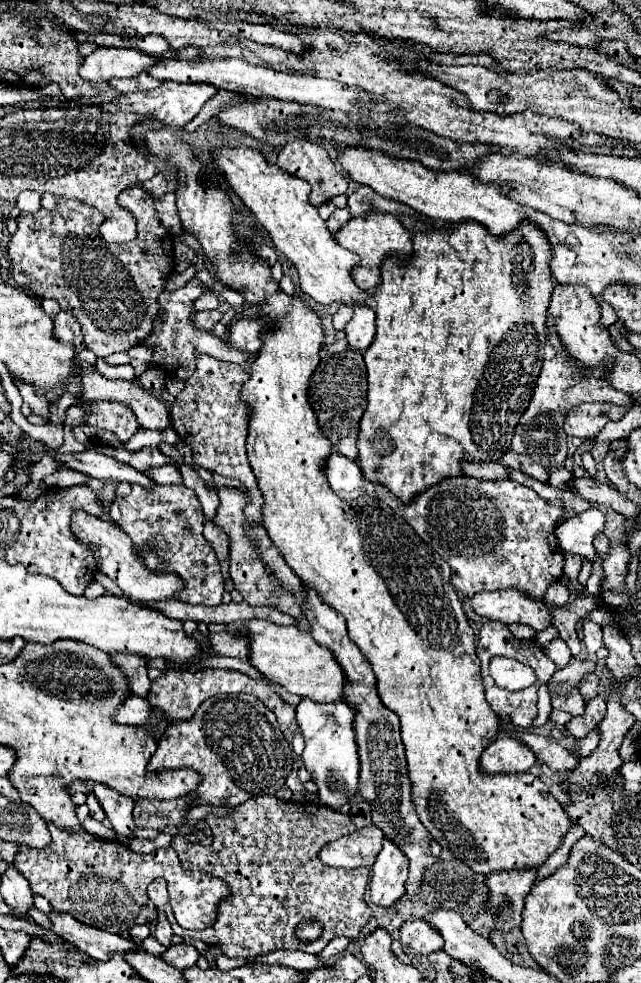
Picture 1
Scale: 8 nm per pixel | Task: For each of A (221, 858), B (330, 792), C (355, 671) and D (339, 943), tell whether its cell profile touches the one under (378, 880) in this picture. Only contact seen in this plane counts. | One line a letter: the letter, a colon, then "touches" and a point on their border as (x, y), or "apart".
A: touches (369, 886)
B: apart
C: touches (406, 857)
D: apart

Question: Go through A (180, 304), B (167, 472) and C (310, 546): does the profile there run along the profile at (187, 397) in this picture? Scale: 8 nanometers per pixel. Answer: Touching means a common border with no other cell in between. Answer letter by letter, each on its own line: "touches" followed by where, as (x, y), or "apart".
A: touches (210, 355)
B: apart
C: touches (246, 450)

